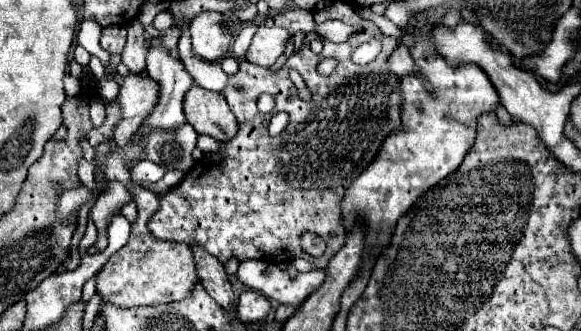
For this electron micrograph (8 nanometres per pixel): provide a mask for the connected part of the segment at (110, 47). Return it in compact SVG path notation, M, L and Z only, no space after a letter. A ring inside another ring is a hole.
M105 27L103 35L101 35L101 47L109 55L121 55L123 47L125 47L125 35L127 35L127 29L123 29L123 27L117 27L117 29Z

